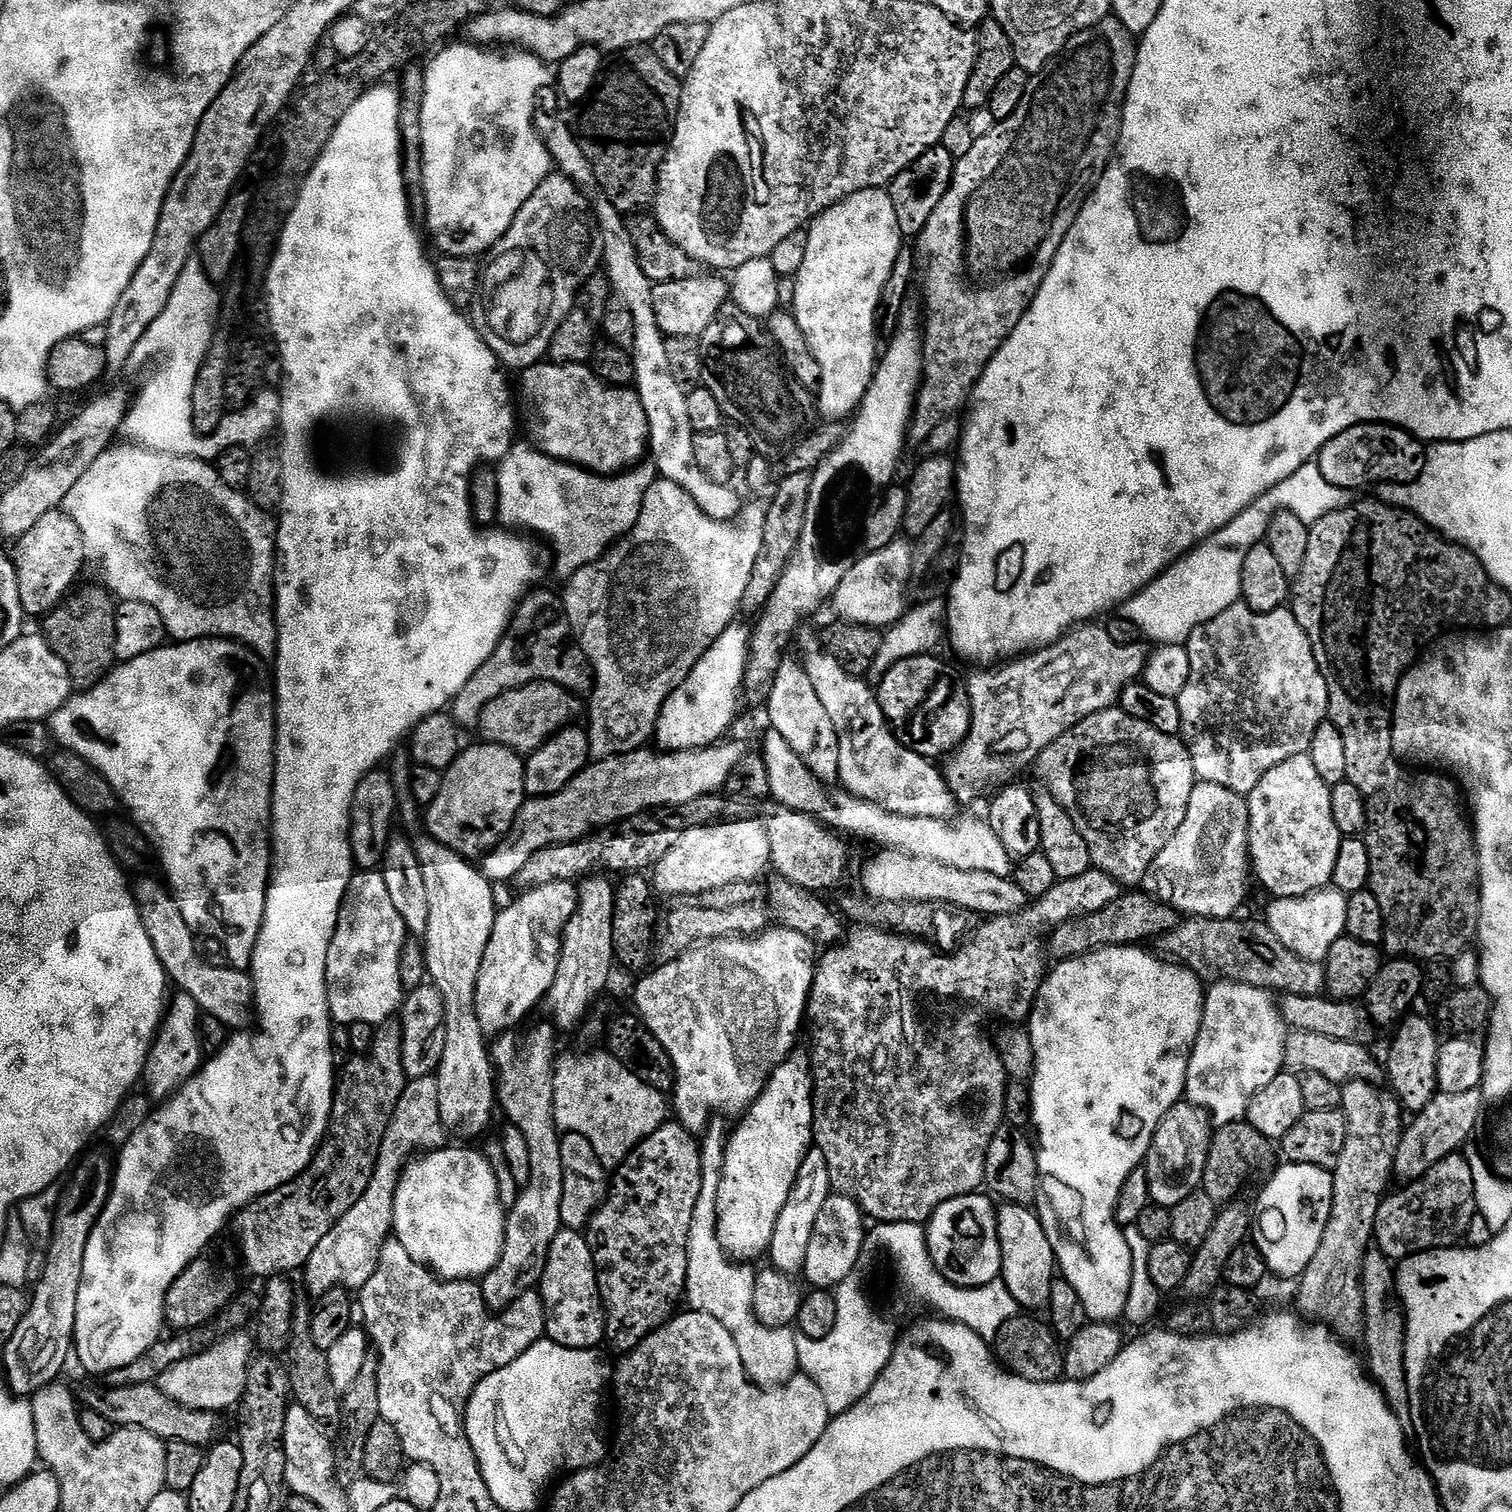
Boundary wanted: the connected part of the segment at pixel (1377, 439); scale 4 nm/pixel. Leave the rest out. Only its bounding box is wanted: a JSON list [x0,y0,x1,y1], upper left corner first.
[1314,422,1420,492]

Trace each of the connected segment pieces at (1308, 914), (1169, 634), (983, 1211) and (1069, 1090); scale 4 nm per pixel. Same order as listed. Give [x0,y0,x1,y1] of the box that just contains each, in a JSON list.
[[1266,886,1384,961],[1119,514,1264,645],[926,1196,1002,1288],[1026,944,1202,1322]]

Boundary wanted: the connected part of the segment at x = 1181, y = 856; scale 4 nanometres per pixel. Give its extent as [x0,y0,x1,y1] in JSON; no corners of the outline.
[1139,783,1252,918]

